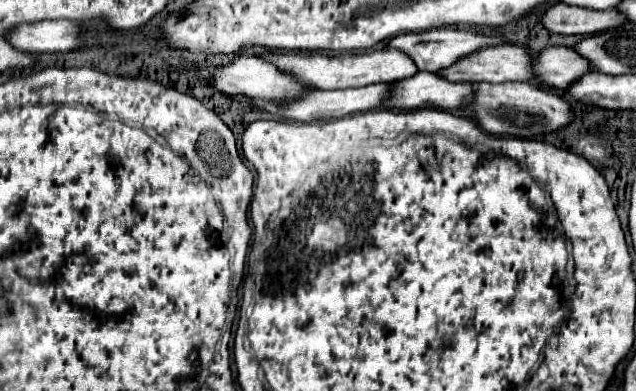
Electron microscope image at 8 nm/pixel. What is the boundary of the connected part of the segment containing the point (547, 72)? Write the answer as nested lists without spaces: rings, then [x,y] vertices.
[[[547,47],[537,57],[537,79],[551,87],[567,89],[583,75],[591,73],[591,63],[571,47]]]

